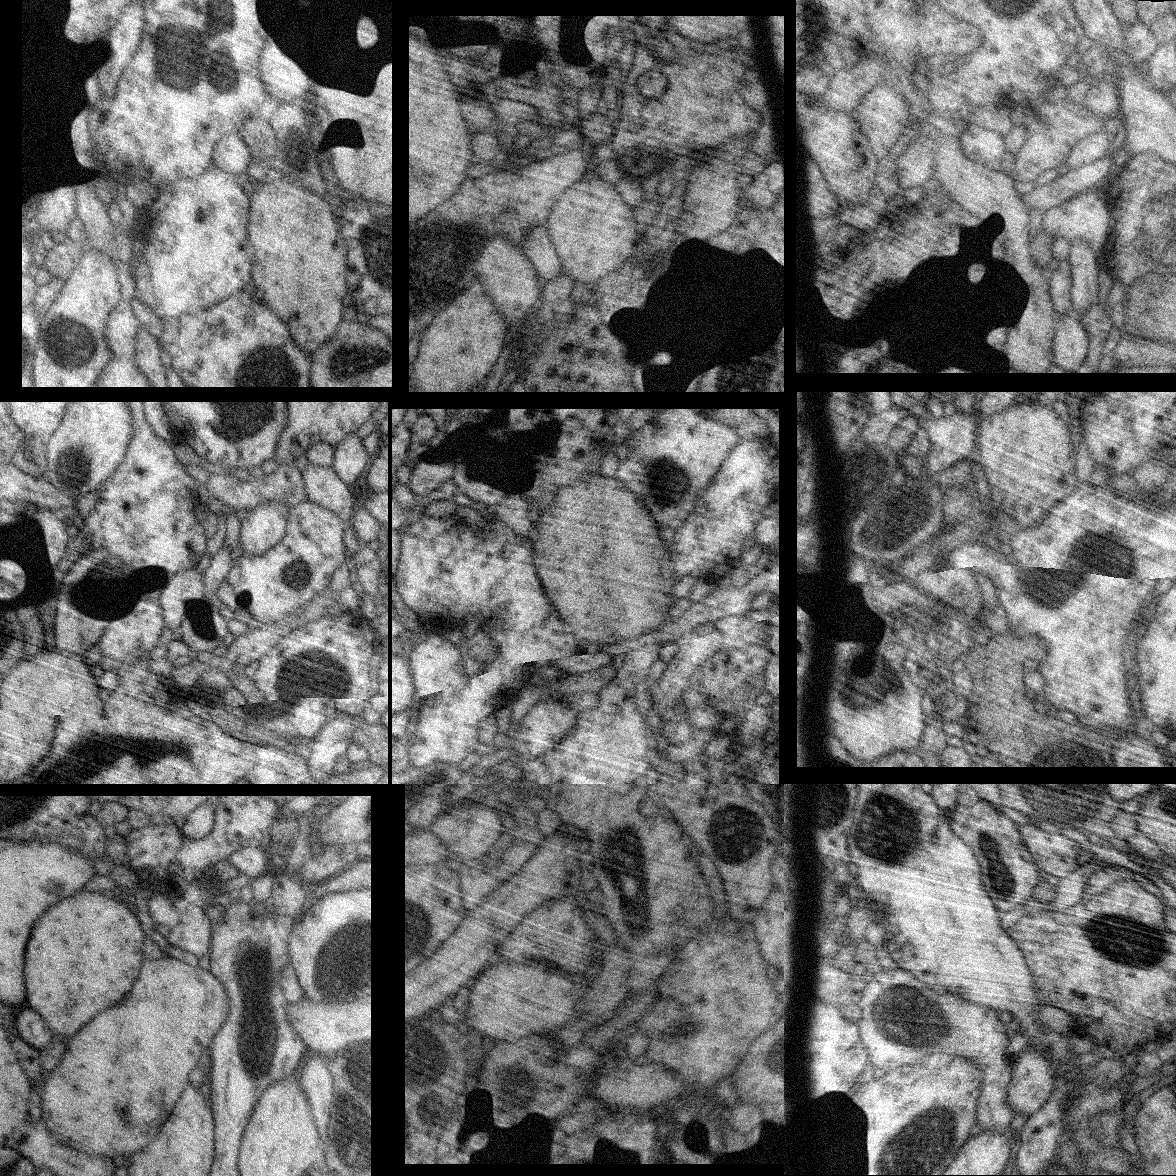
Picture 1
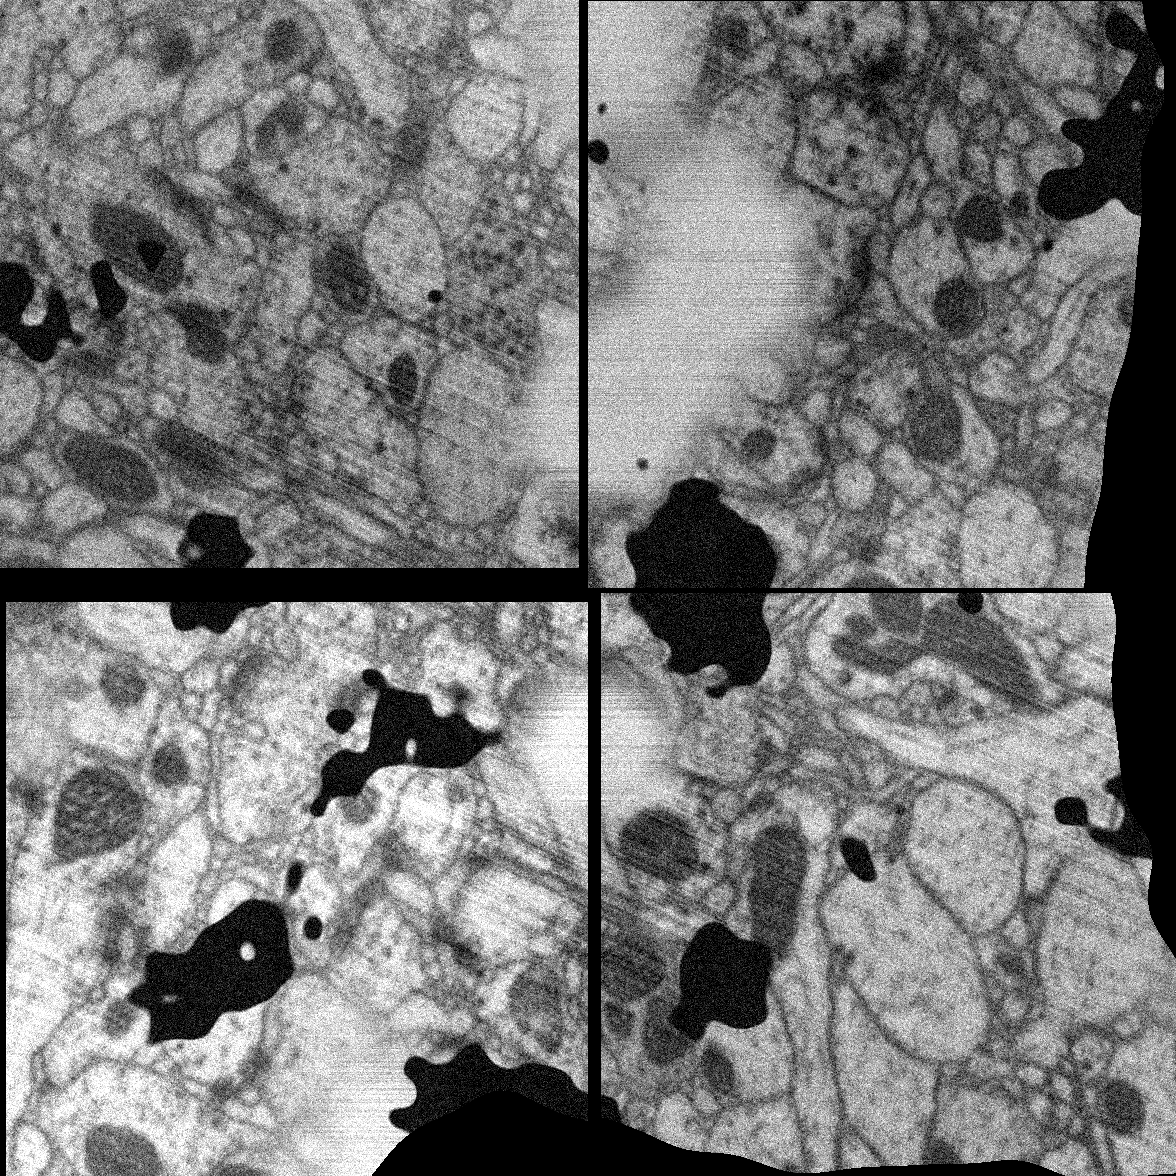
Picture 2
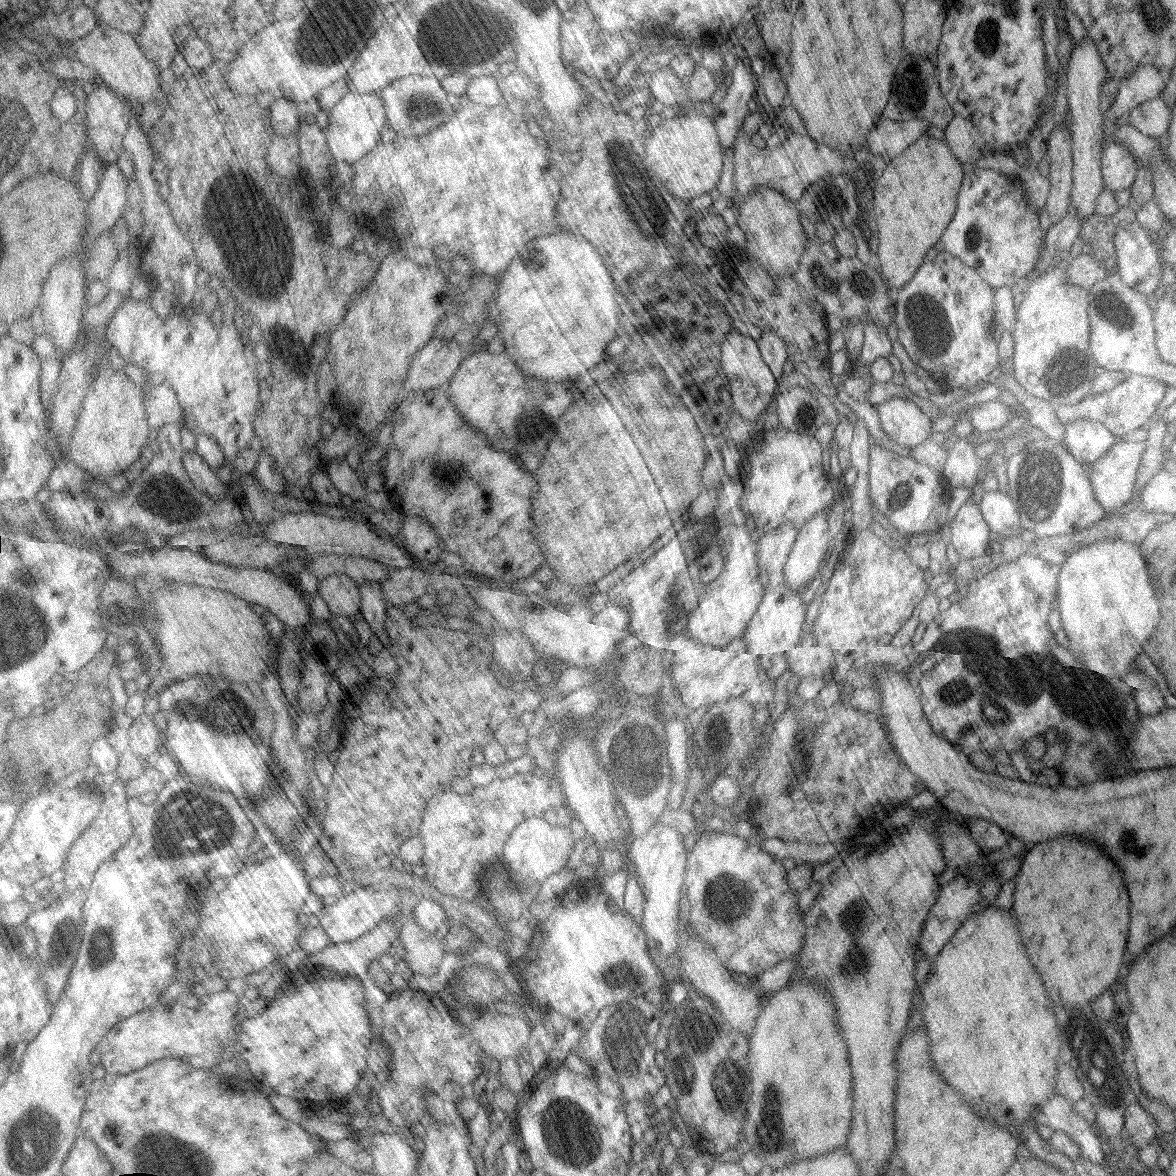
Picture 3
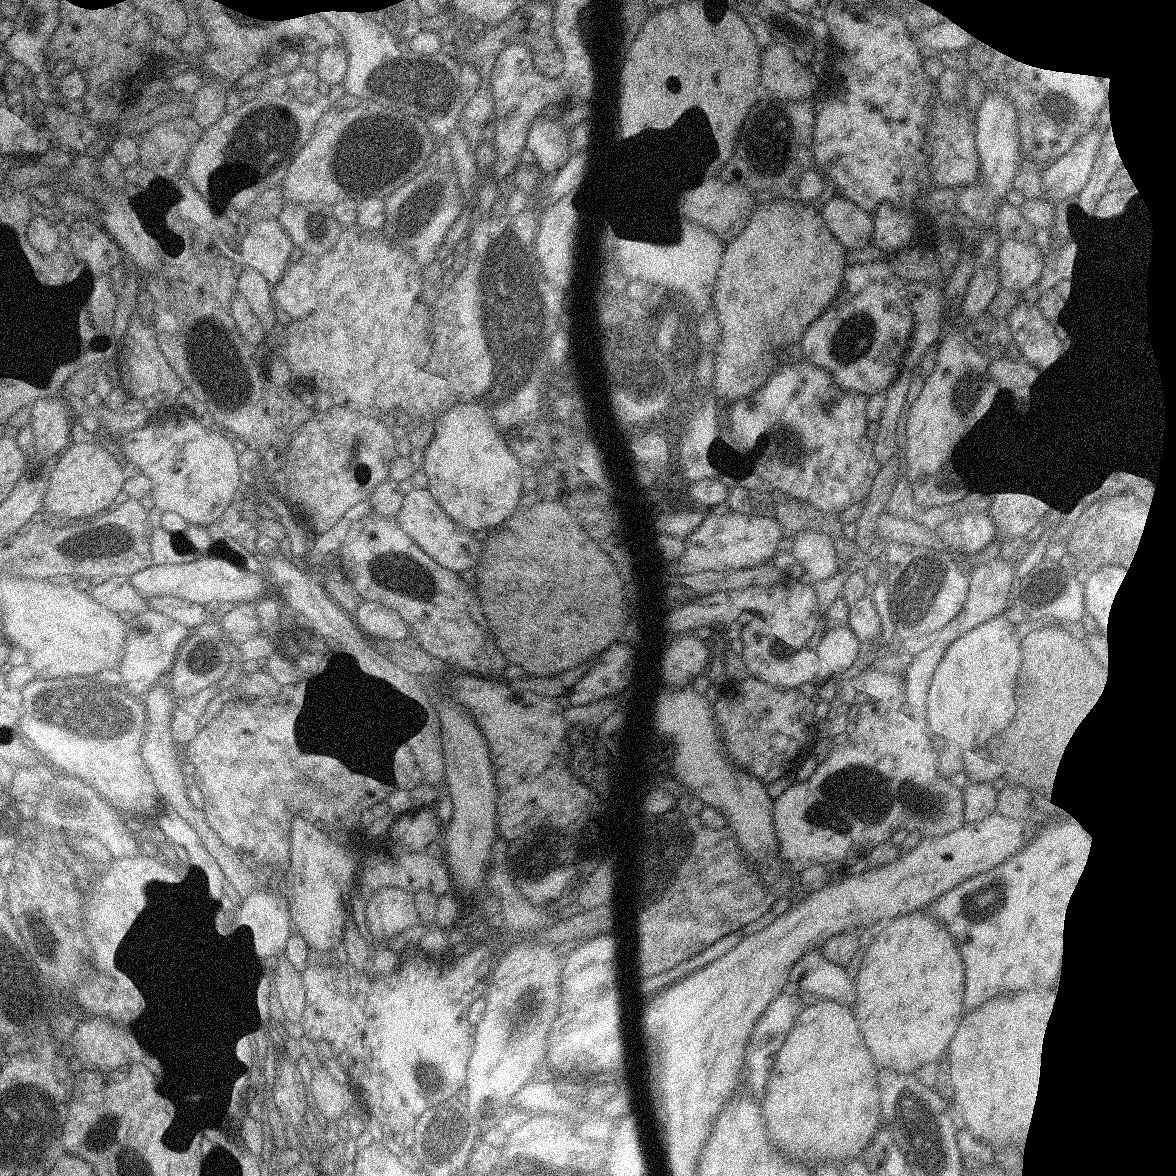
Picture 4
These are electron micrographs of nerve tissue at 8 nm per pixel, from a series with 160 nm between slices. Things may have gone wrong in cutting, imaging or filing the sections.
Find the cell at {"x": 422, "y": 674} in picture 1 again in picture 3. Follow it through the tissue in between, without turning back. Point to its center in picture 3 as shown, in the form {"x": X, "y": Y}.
{"x": 731, "y": 600}

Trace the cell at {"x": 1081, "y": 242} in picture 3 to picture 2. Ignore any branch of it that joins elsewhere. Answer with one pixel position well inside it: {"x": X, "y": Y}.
{"x": 977, "y": 161}

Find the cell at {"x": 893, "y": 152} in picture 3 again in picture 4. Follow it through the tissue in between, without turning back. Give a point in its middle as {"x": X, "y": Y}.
{"x": 725, "y": 208}

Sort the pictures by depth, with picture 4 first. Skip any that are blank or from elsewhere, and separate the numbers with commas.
4, 3, 2, 1

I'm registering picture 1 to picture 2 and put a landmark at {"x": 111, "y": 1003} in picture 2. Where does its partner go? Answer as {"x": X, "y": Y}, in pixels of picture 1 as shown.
{"x": 918, "y": 1001}

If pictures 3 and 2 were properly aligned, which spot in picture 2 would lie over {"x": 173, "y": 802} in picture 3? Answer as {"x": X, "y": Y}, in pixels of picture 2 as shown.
{"x": 71, "y": 792}

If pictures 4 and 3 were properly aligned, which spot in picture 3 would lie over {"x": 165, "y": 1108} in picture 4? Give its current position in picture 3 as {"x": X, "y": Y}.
{"x": 208, "y": 1098}

